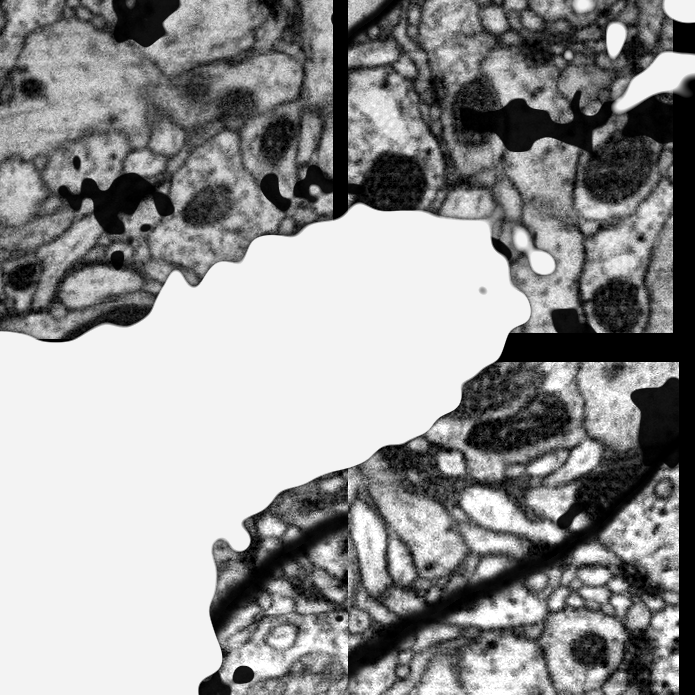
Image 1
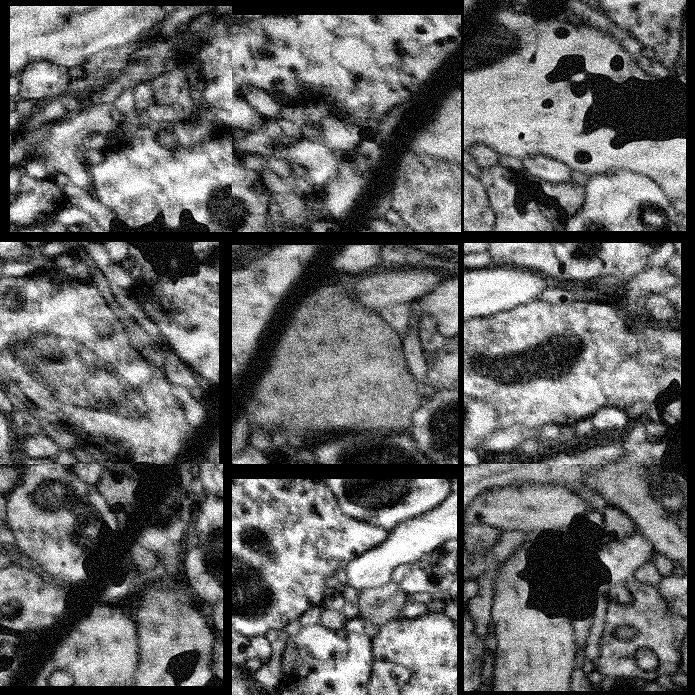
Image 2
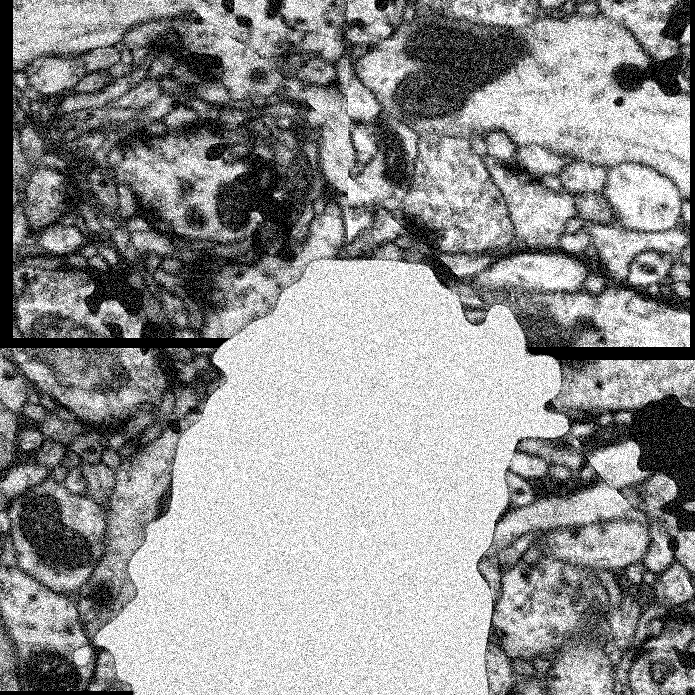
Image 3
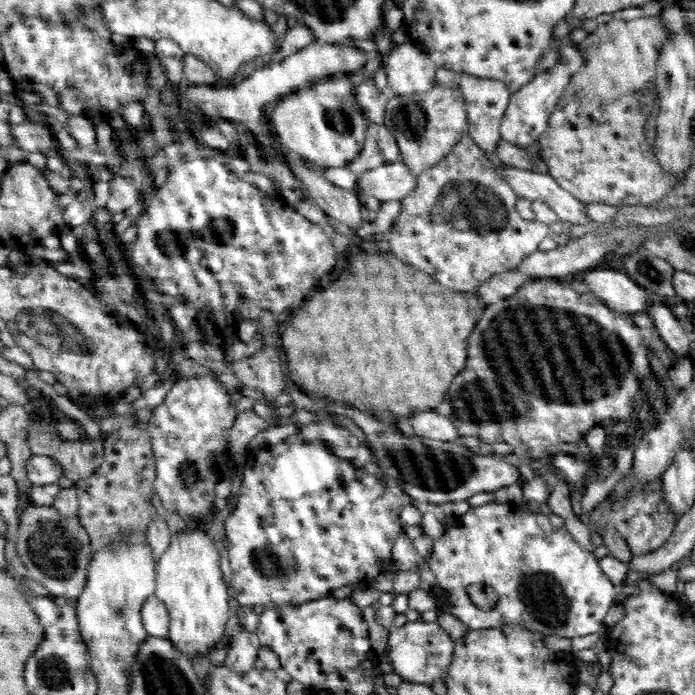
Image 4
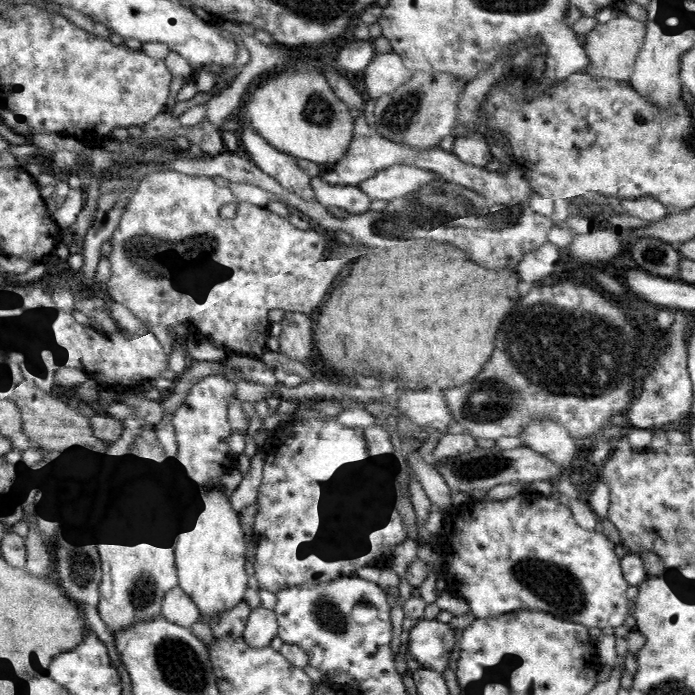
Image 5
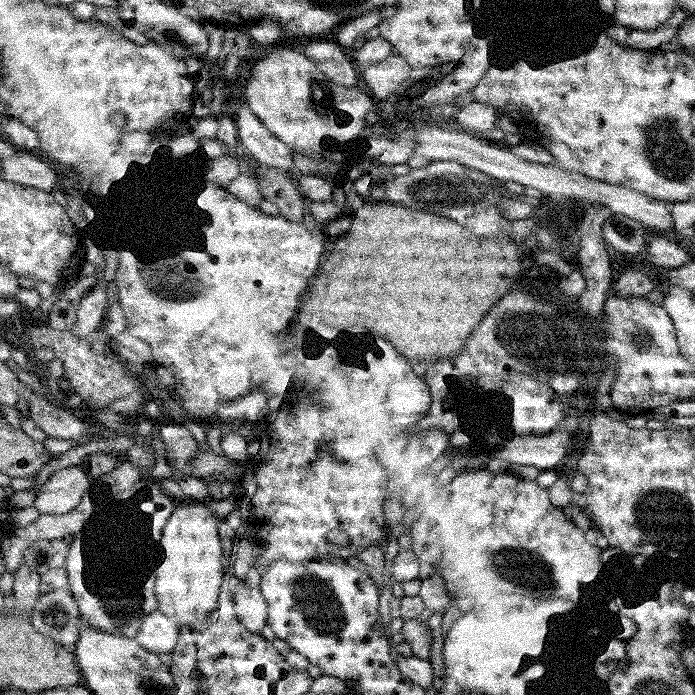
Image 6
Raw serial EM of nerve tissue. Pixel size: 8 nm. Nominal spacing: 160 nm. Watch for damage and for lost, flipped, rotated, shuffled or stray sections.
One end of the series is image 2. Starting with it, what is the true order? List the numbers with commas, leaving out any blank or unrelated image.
2, 3, 1, 4, 5, 6

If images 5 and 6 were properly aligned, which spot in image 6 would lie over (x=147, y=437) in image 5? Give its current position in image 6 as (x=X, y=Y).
(x=125, y=468)

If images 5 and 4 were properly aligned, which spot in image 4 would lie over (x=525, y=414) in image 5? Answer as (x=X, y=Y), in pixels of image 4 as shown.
(x=506, y=421)

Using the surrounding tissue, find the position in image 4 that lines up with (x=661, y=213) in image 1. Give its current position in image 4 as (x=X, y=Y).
(x=6, y=582)

